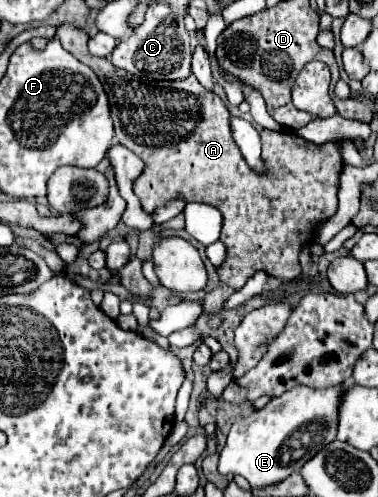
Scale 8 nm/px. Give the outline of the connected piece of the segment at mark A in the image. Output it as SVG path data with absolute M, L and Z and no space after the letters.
M62 23L56 27L56 37L78 61L88 65L98 75L110 101L110 113L118 143L134 151L144 161L144 171L134 181L134 193L146 213L154 213L158 207L166 205L172 199L214 205L224 217L220 241L226 245L226 259L216 269L216 273L222 283L234 289L242 289L244 283L260 269L282 281L290 281L300 275L300 251L316 241L316 231L338 211L338 187L340 173L344 167L340 141L326 141L324 145L316 145L308 143L302 137L296 137L296 133L278 133L262 129L260 139L264 171L256 173L248 167L238 147L234 145L228 123L228 107L216 93L204 89L194 75L182 81L138 79L126 71L118 71L108 59L90 55L86 47L88 33L80 27L72 23Z

